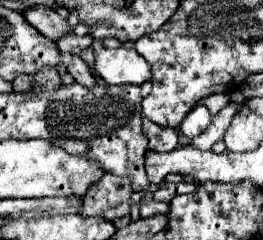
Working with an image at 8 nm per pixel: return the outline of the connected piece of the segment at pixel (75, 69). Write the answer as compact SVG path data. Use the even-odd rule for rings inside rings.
M62 53L62 63L66 67L66 71L74 77L76 83L80 85L86 85L86 87L92 87L96 81L94 81L94 75L90 73L90 67L78 57L78 55L68 55L68 53Z

